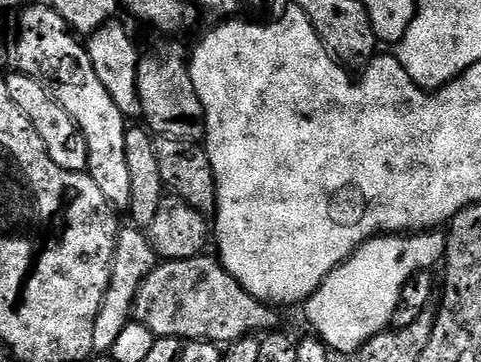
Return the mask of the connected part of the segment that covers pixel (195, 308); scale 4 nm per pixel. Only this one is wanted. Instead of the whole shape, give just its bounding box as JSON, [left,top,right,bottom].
[133,253,279,345]

